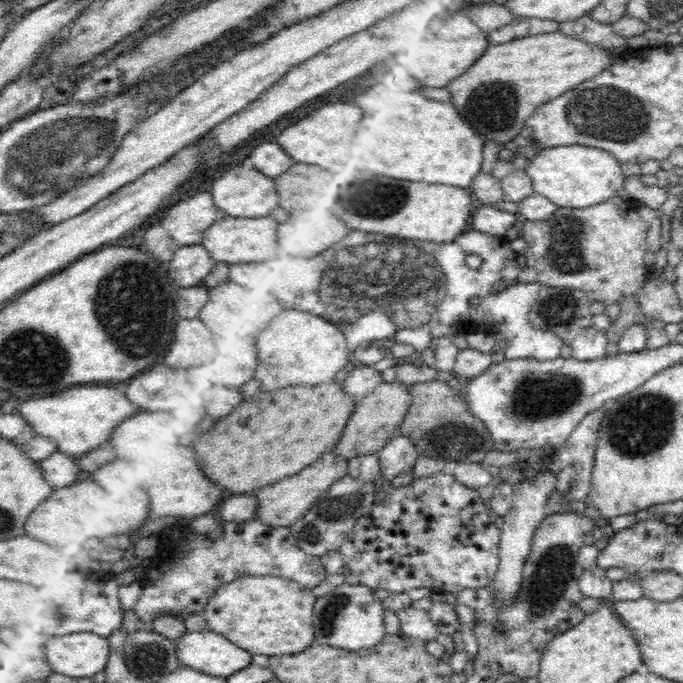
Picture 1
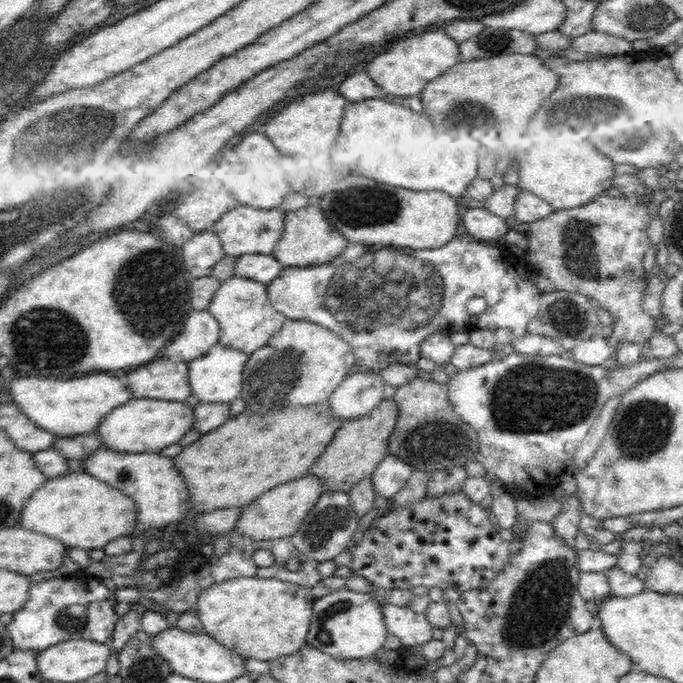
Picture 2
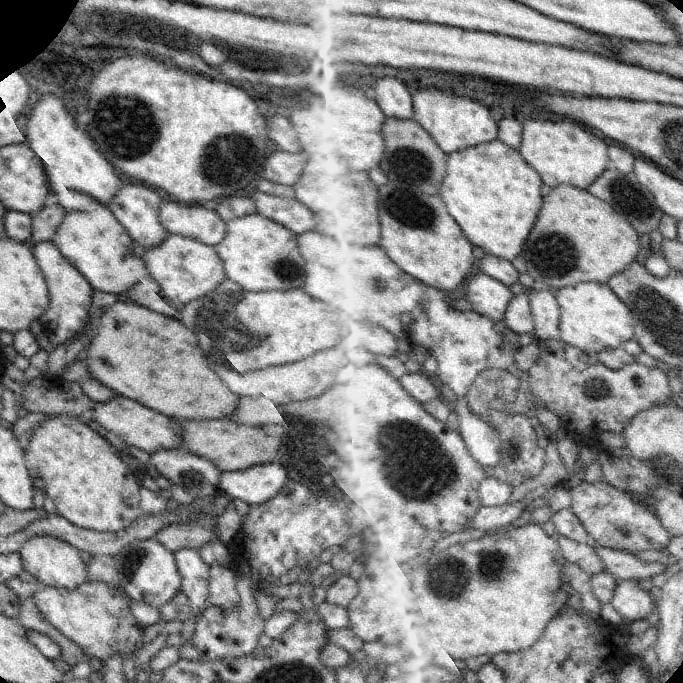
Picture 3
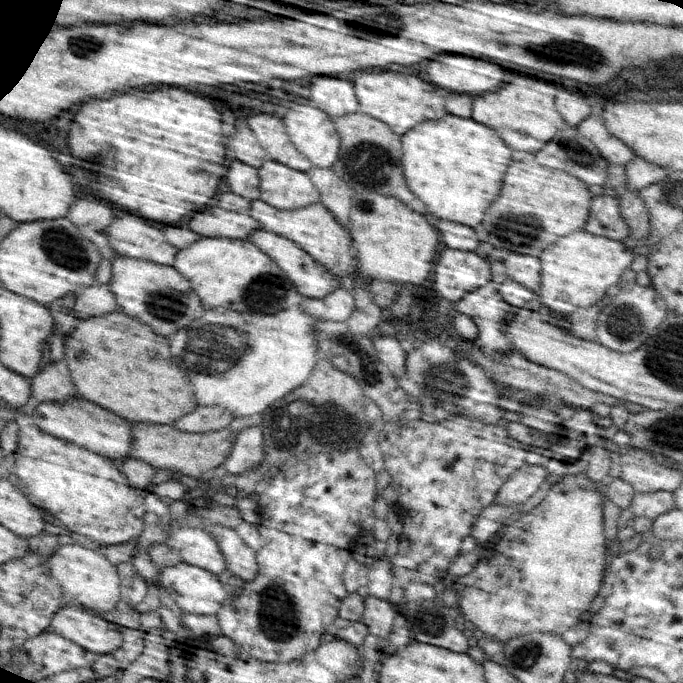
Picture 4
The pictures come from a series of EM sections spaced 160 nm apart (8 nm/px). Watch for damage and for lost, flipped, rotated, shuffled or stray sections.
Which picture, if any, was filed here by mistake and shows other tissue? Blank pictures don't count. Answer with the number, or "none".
none

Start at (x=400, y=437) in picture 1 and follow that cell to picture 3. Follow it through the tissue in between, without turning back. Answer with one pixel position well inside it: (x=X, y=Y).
(x=255, y=485)

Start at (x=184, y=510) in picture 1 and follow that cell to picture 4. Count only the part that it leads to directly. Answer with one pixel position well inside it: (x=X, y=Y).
(x=25, y=326)

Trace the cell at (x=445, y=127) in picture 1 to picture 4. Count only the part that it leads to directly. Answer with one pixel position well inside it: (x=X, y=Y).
(x=455, y=167)

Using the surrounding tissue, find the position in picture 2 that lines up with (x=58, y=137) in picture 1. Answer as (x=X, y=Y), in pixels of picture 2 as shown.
(x=53, y=130)

